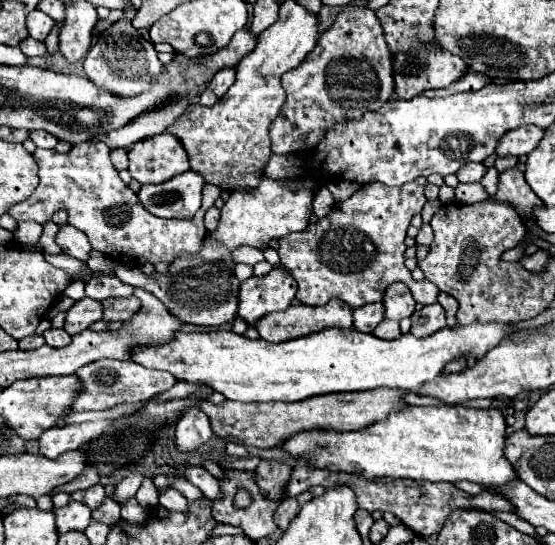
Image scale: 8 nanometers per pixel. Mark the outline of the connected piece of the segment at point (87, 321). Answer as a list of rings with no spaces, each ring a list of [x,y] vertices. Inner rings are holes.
[[[83,298],[79,302],[75,302],[69,310],[67,310],[67,318],[65,318],[65,330],[73,336],[79,334],[87,328],[91,328],[93,322],[103,318],[103,306],[97,300],[91,298]]]

